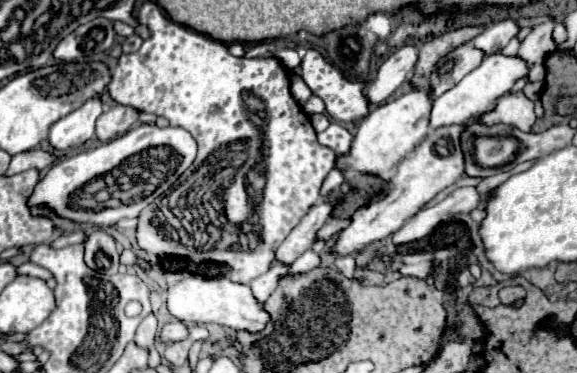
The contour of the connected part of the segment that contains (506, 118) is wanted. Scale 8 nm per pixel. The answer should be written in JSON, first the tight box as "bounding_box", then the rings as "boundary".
{"bounding_box":[482,91,536,131],"boundary":[[[522,91],[512,93],[512,95],[502,95],[498,99],[498,105],[494,111],[488,111],[482,121],[486,125],[496,125],[496,123],[506,123],[506,125],[514,125],[520,131],[530,131],[536,115],[534,115],[534,103],[530,99],[526,99],[526,95]]]}

